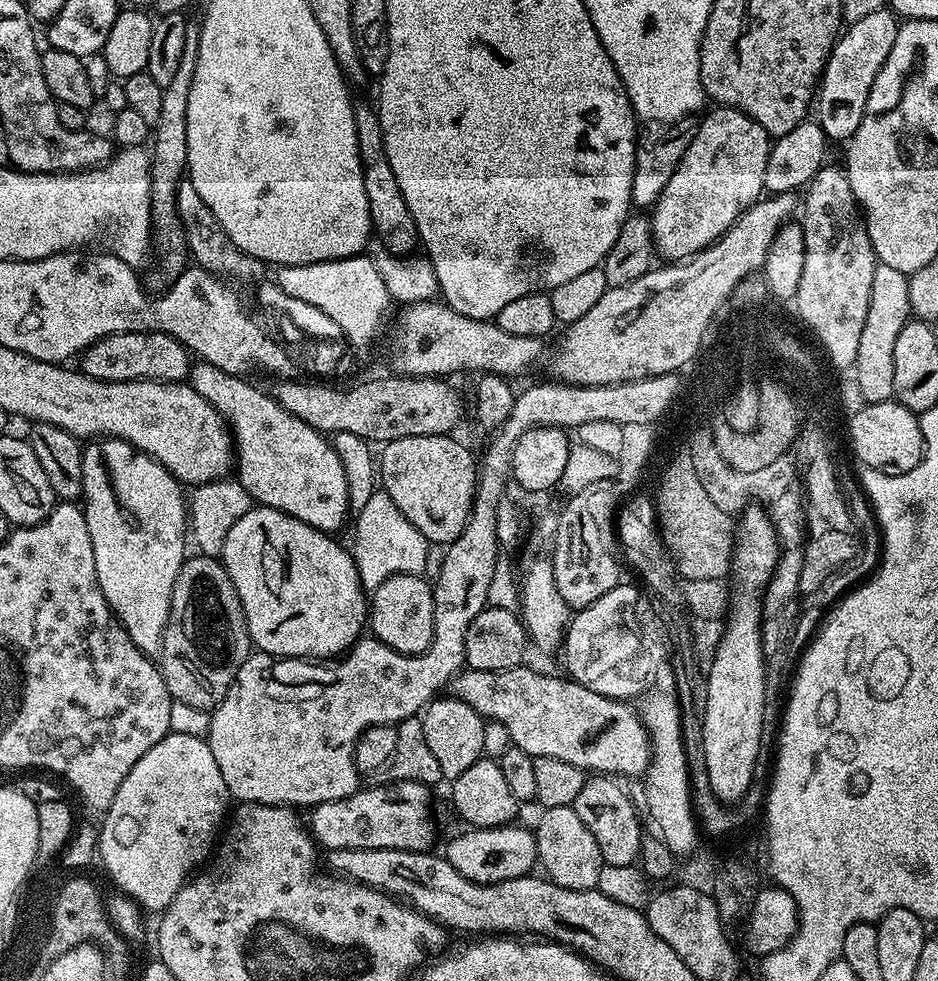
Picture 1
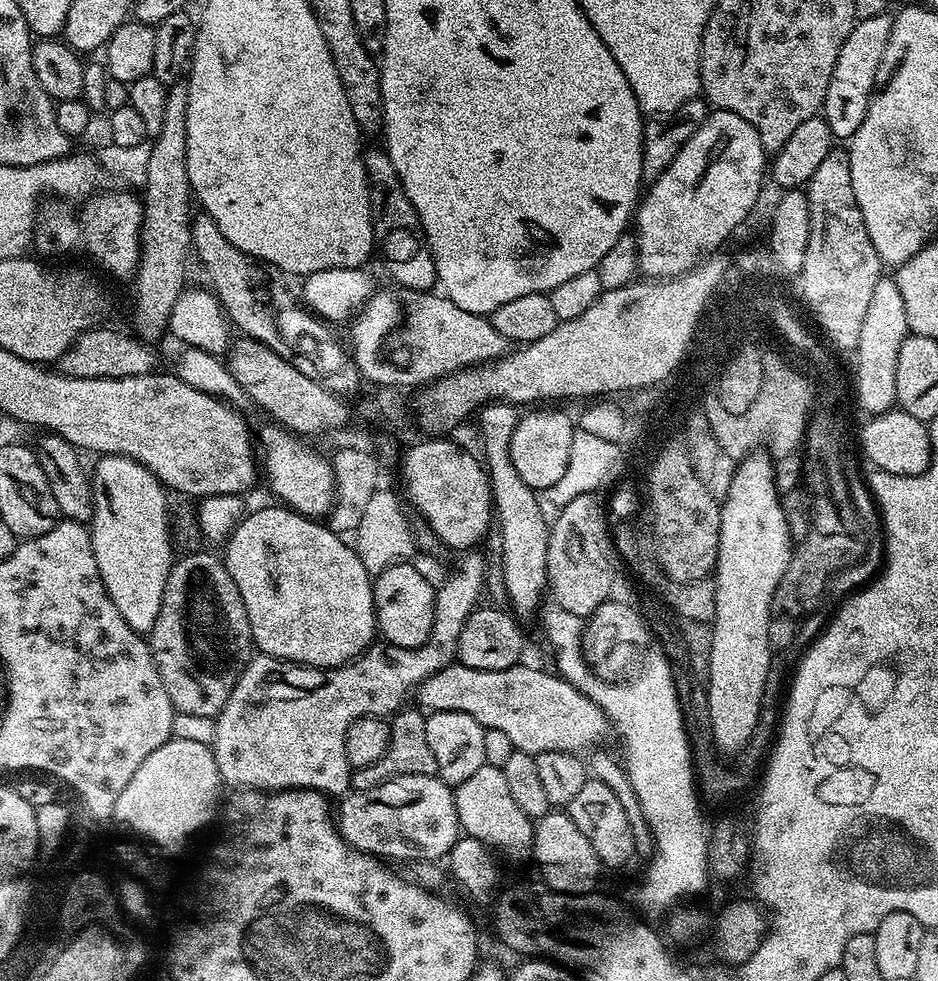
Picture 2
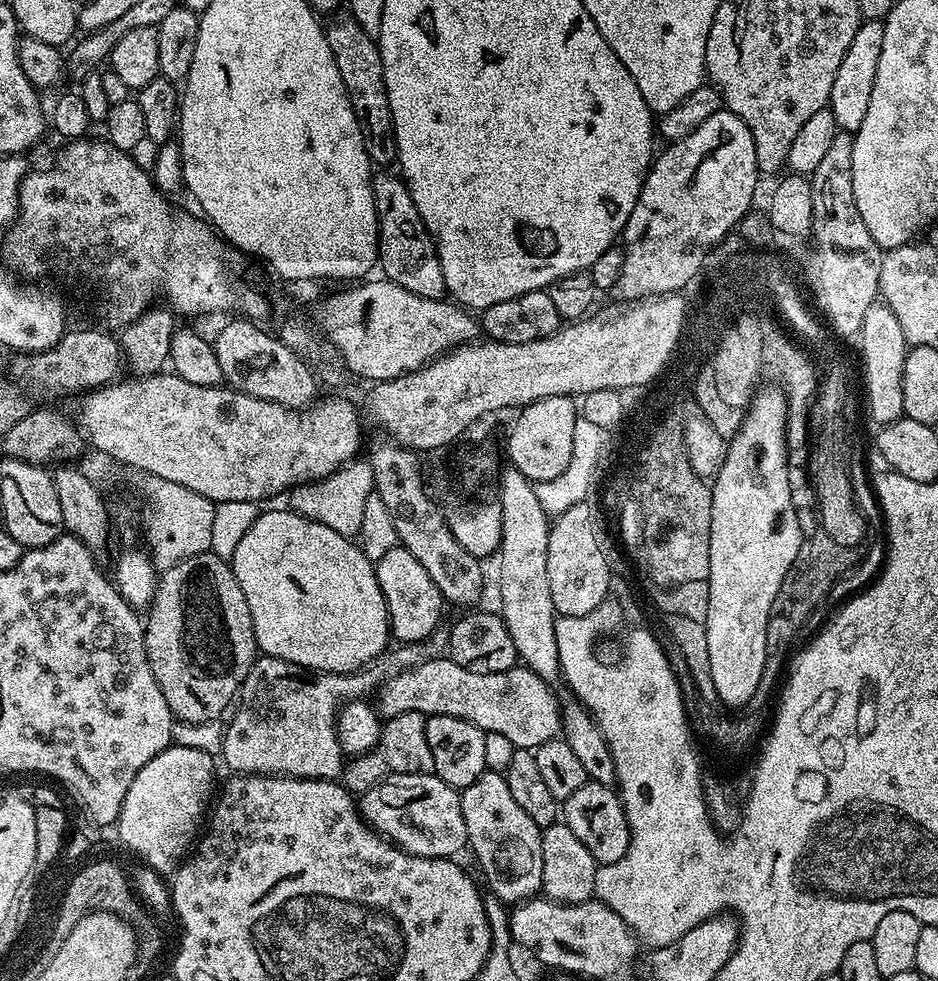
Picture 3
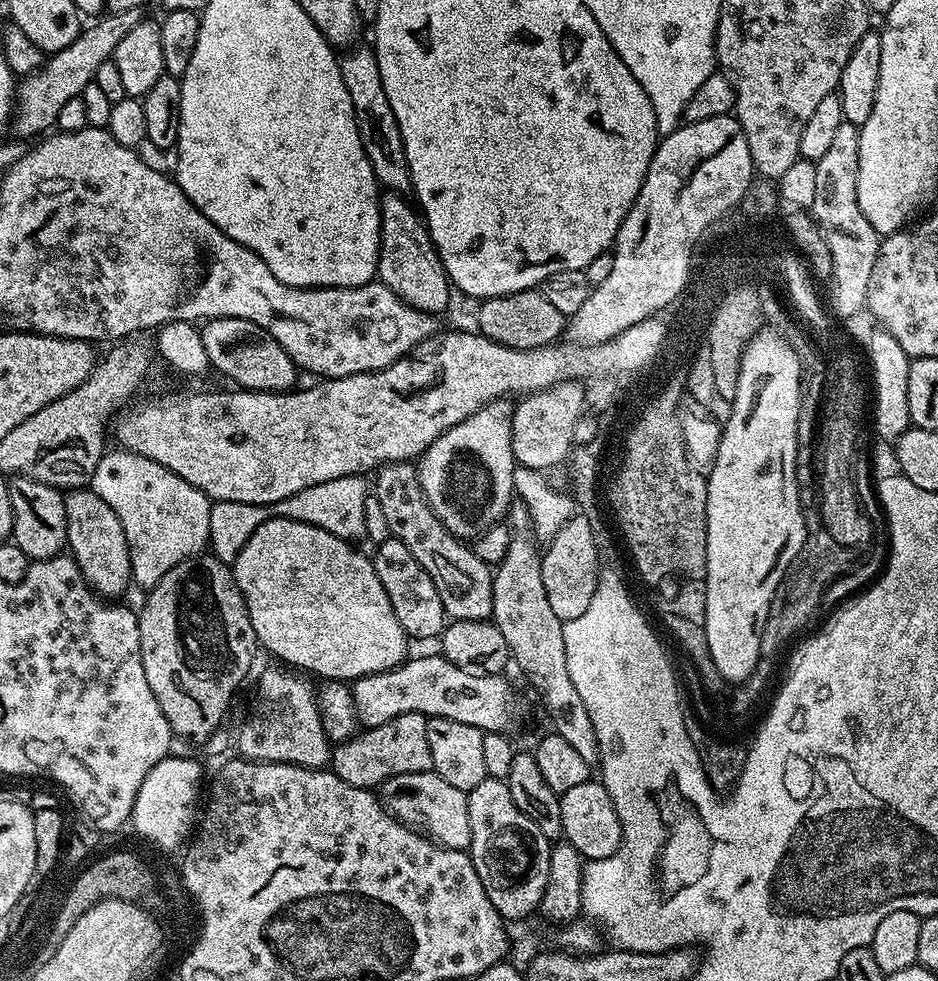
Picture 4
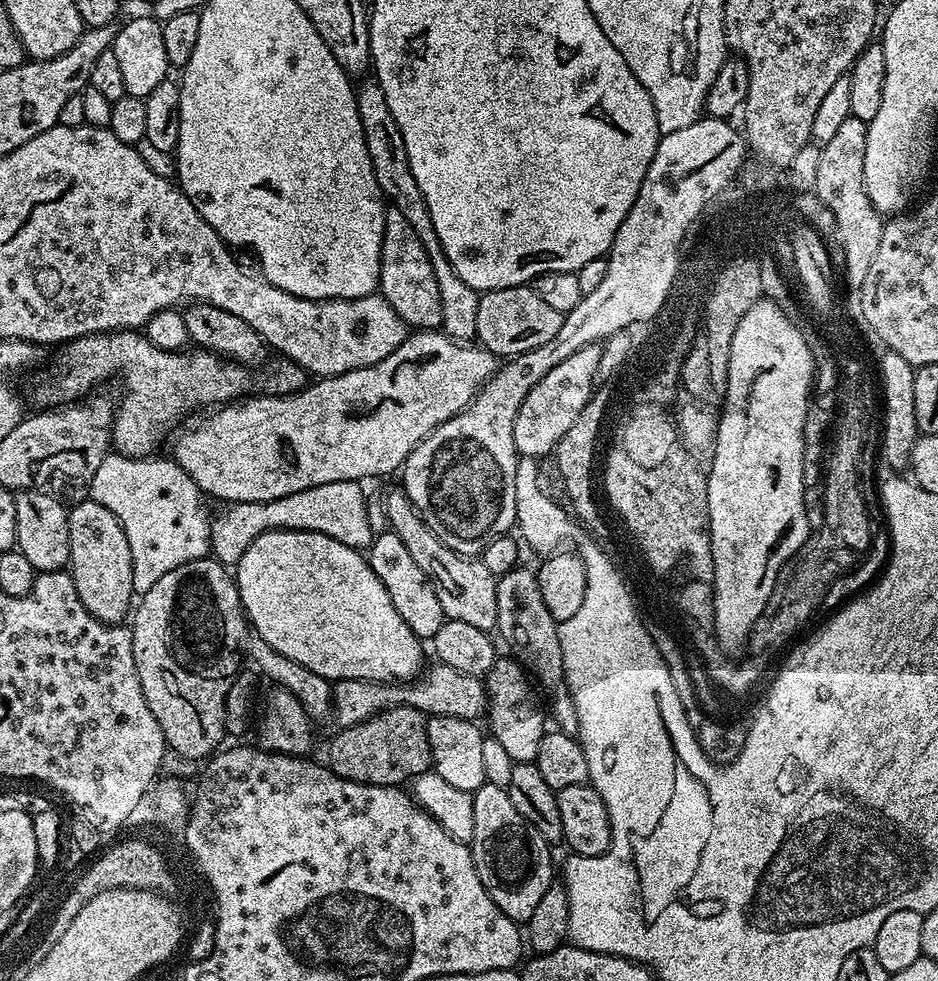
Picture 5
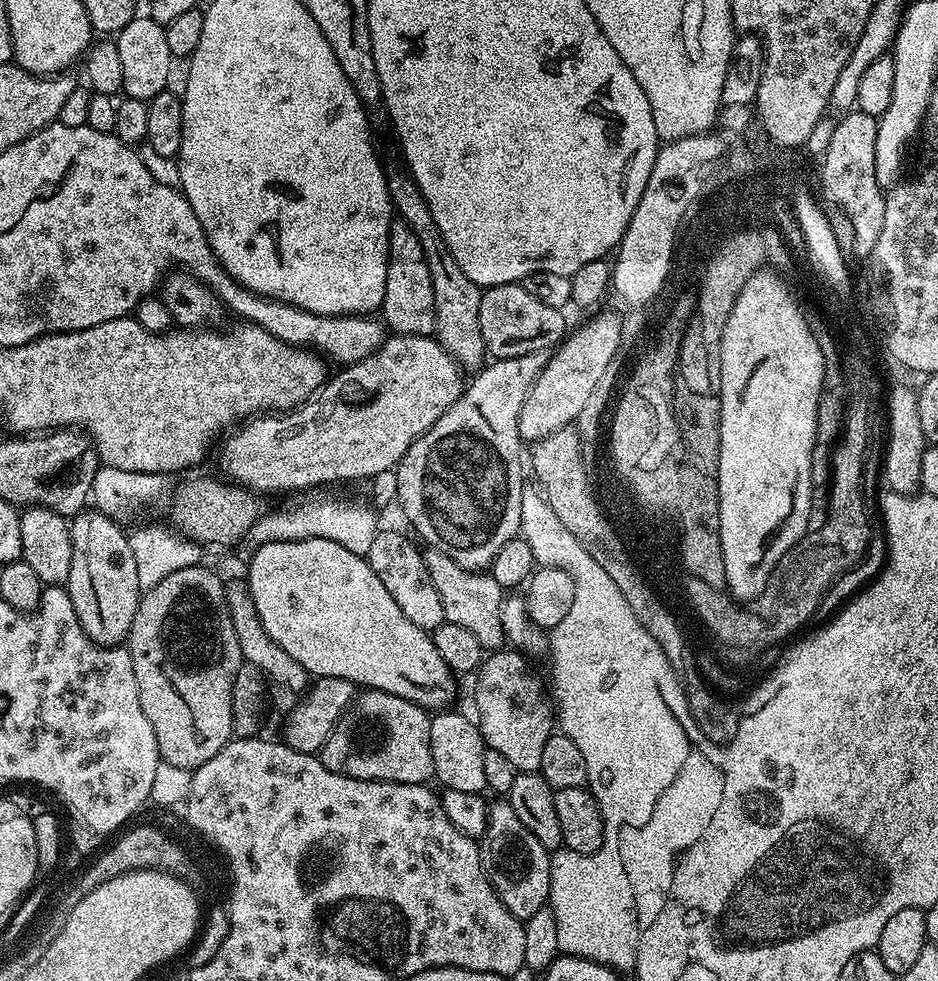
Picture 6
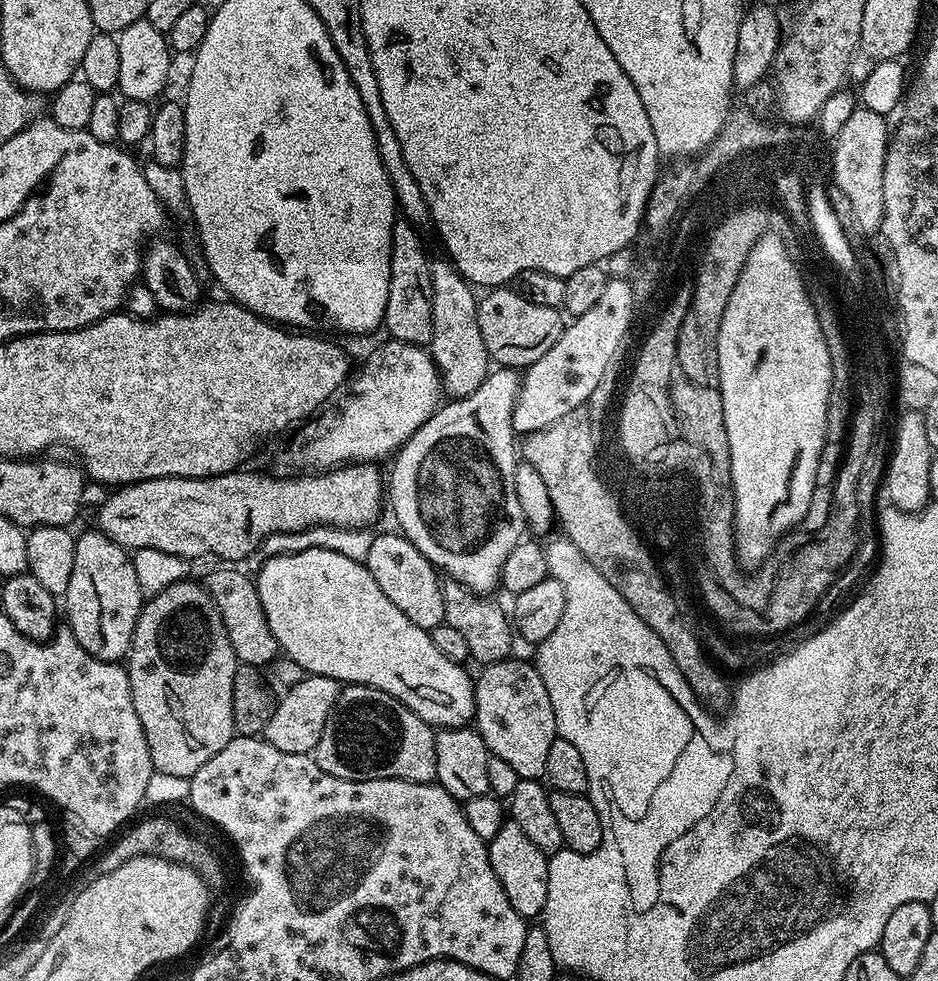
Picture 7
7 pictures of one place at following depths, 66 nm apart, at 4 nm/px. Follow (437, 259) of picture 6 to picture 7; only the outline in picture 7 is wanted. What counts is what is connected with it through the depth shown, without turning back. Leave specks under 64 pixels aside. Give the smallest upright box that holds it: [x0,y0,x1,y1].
[429,258,490,398]

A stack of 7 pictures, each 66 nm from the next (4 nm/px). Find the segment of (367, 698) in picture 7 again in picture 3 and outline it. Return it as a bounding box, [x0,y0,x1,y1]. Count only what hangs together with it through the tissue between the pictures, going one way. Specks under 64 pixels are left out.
[342,712,434,794]

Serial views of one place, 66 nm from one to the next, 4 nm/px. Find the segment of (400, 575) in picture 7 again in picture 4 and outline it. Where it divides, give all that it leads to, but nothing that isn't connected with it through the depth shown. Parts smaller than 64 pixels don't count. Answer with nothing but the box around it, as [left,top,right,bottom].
[371,539,446,641]

